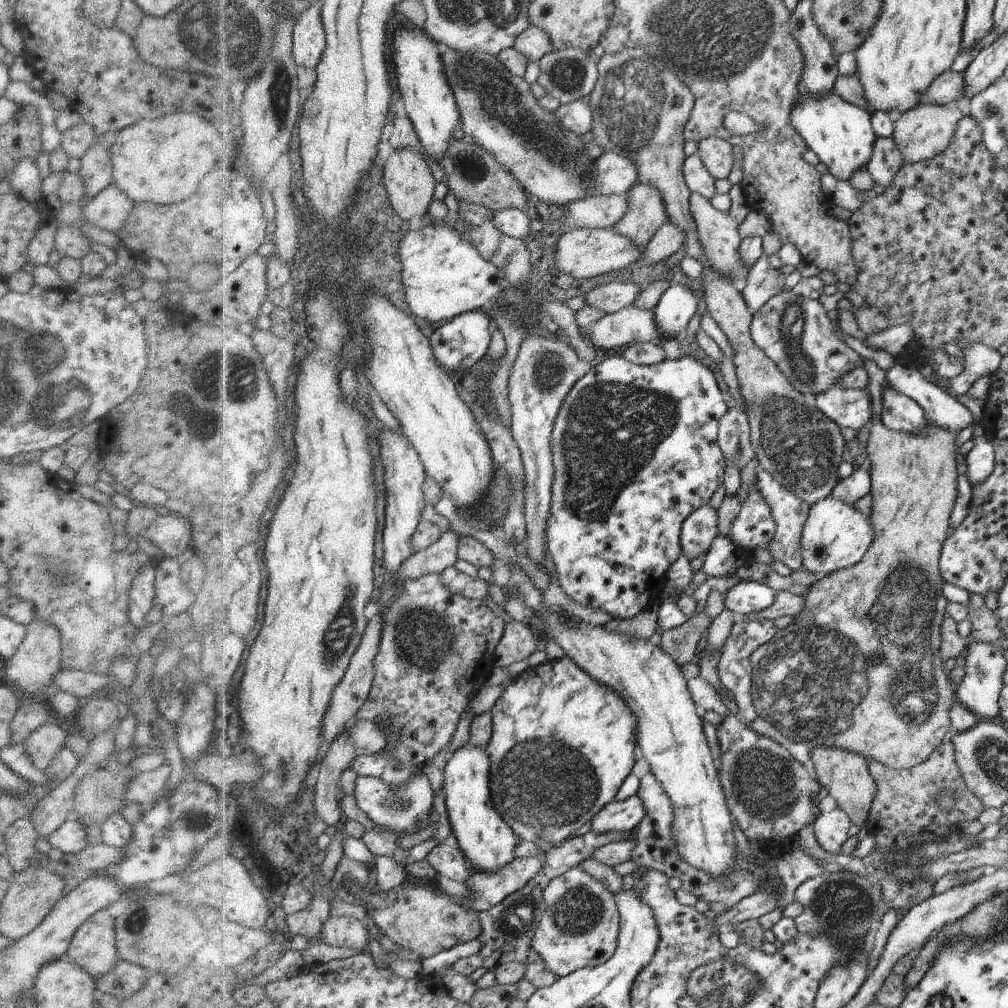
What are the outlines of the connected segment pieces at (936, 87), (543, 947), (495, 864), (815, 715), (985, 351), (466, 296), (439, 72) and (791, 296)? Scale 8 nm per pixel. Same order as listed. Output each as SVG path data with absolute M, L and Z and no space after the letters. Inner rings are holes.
M950 70L942 73L928 86L928 90L921 95L920 103L928 104L929 98L930 104L946 105L962 97L964 97L964 73Z
M572 867L551 880L542 892L542 900L547 908L534 930L532 946L536 956L540 956L544 961L547 972L558 978L565 977L575 970L604 964L614 956L616 940L618 940L619 908L613 894L600 881L584 872L581 867Z
M467 744L453 754L446 766L447 809L453 830L452 840L462 849L466 860L478 873L494 874L512 864L514 848L520 838L514 836L502 816L494 810L490 798L490 758L485 750Z
M863 357L864 369L868 372L869 385L872 401L873 426L869 428L871 435L867 442L868 460L871 463L871 478L873 488L872 512L869 516L874 527L874 540L870 545L865 557L857 565L838 570L830 576L816 580L810 590L804 594L804 610L794 616L791 626L777 629L772 640L758 647L751 654L752 679L751 696L757 716L761 716L768 723L775 726L780 734L794 742L805 742L810 748L810 753L815 747L829 746L841 748L854 754L860 754L868 760L876 760L888 768L896 770L911 769L921 762L929 759L930 754L940 746L946 738L946 734L952 725L950 710L956 701L956 687L948 679L946 660L942 658L942 624L948 615L950 598L946 598L946 578L942 576L941 558L942 550L945 549L946 538L950 538L954 530L954 506L958 506L958 494L962 494L962 474L958 466L962 464L962 434L938 428L930 424L920 434L908 434L908 432L896 432L890 430L881 420L883 408L882 388L886 383L886 372L880 369L874 361Z
M960 344L962 354L964 354L963 364L964 372L952 380L941 380L938 382L942 388L946 388L950 394L956 394L956 398L960 394L966 394L970 390L970 386L976 382L978 378L988 375L991 371L995 371L1001 361L1000 352L988 348L985 344L970 344L970 346L962 346Z
M434 224L408 232L399 244L399 252L409 311L432 322L452 321L461 314L479 309L507 286L504 272L482 258L477 247L466 242L456 226Z
M410 26L400 30L396 36L396 62L398 62L398 82L407 112L424 144L424 152L433 160L440 161L448 156L456 130L461 128L462 113L450 78L446 72L444 54L440 53L438 42L422 28Z
M782 290L759 312L753 313L750 330L754 342L778 362L778 368L786 374L793 388L802 394L812 392L815 395L836 385L838 378L852 368L848 356L858 356L844 340L840 340L841 333L836 332L834 325L819 299L800 298L796 292Z

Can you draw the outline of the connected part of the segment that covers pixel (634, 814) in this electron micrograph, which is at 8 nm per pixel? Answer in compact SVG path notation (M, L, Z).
M634 795L623 801L615 800L606 805L591 822L591 831L598 834L629 832L644 818L644 806Z

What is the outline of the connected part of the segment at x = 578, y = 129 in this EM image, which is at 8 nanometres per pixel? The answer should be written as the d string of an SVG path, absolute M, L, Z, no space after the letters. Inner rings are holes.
M587 98L576 100L570 104L561 104L553 113L560 120L560 126L564 130L570 130L576 136L592 130L594 119Z

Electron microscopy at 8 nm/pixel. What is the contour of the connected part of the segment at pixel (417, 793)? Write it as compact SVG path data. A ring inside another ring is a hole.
M419 773L416 778L412 778L402 788L390 786L382 778L376 776L360 775L358 792L356 792L362 810L378 826L390 830L390 836L393 838L419 832L420 828L422 828L422 823L427 819L425 812L434 810L434 794L434 784L432 784L430 776L425 773Z

